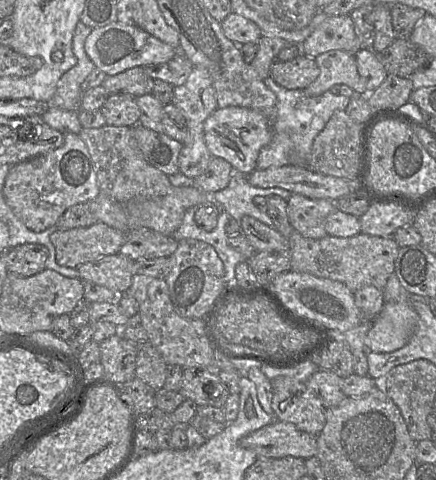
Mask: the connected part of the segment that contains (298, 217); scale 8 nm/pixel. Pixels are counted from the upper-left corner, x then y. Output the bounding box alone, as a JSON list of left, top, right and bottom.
[288,193,336,239]

